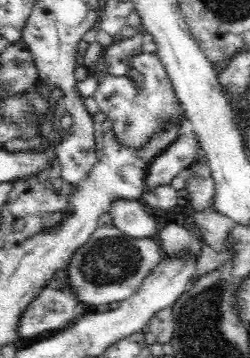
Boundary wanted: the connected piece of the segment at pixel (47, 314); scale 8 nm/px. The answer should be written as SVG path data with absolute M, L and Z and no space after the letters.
M52 286L43 287L19 315L17 339L35 338L43 331L60 330L71 326L88 313L78 299Z

